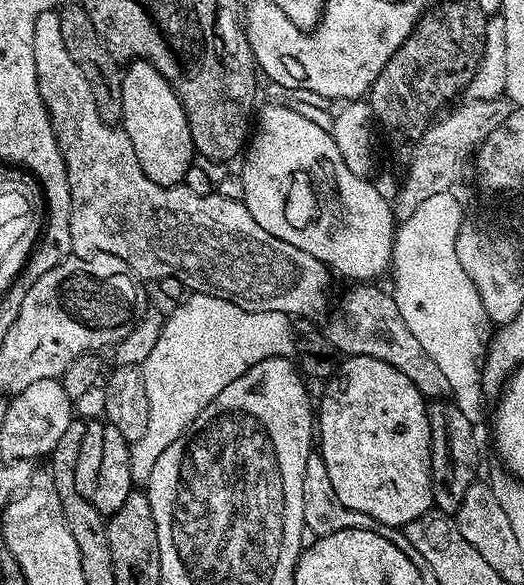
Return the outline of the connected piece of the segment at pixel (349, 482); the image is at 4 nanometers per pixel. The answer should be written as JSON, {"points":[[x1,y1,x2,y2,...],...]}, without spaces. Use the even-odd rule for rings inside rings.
{"points":[[347,356,325,381,322,401,316,404,316,444,327,466,329,481,348,510,374,518,378,526,405,529,408,522,434,508,430,481,430,431,427,397,396,366,371,356]]}

